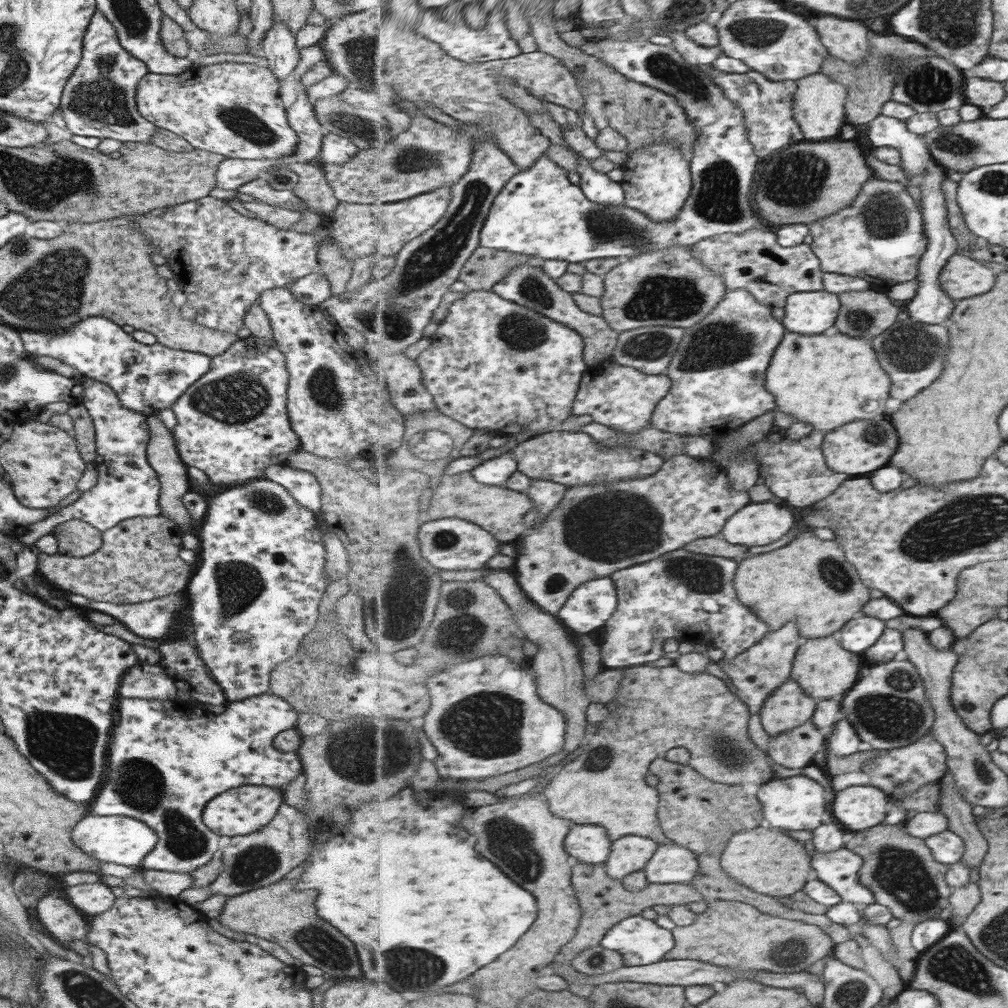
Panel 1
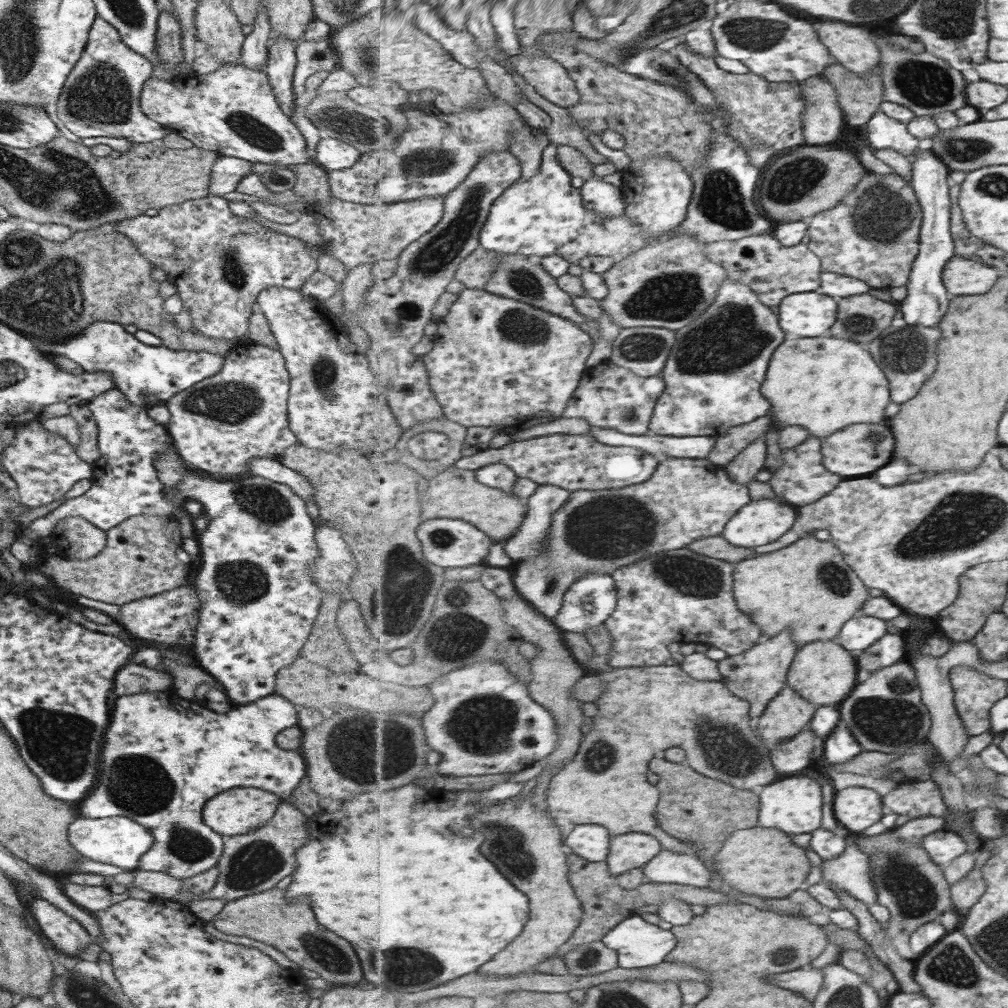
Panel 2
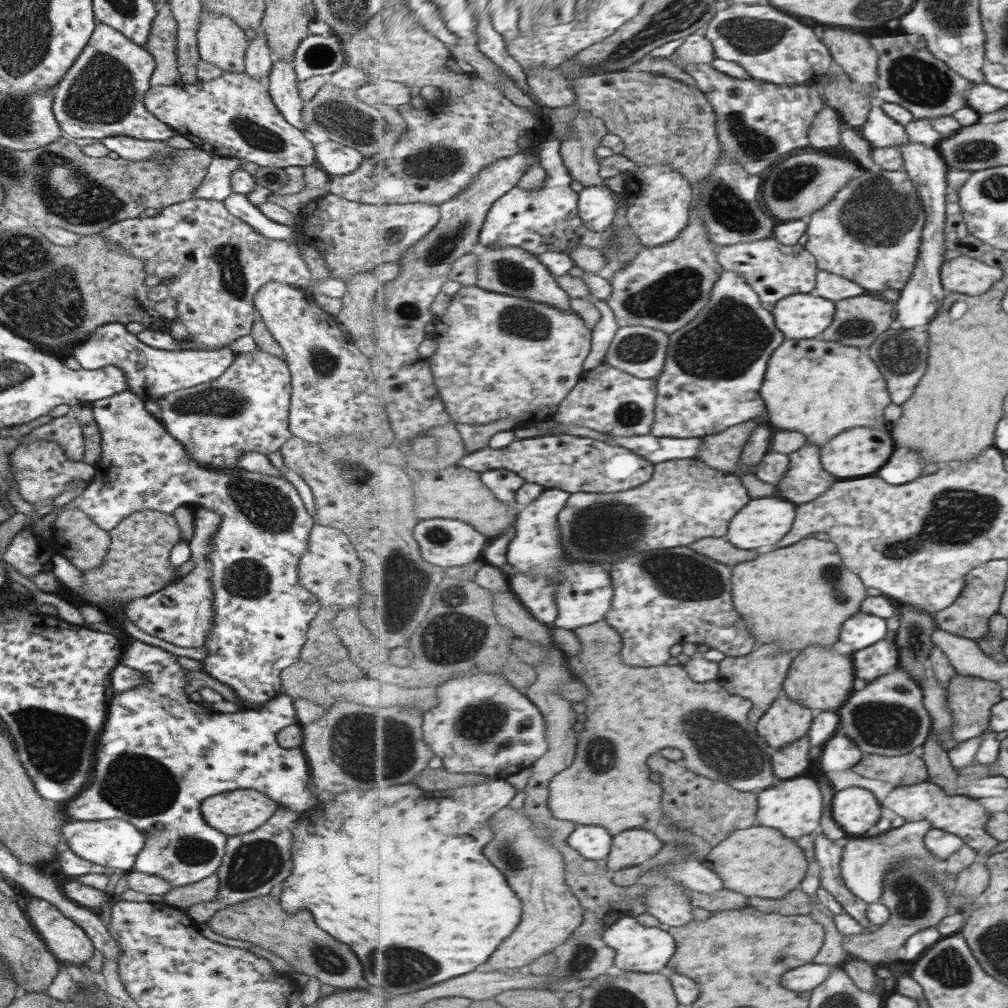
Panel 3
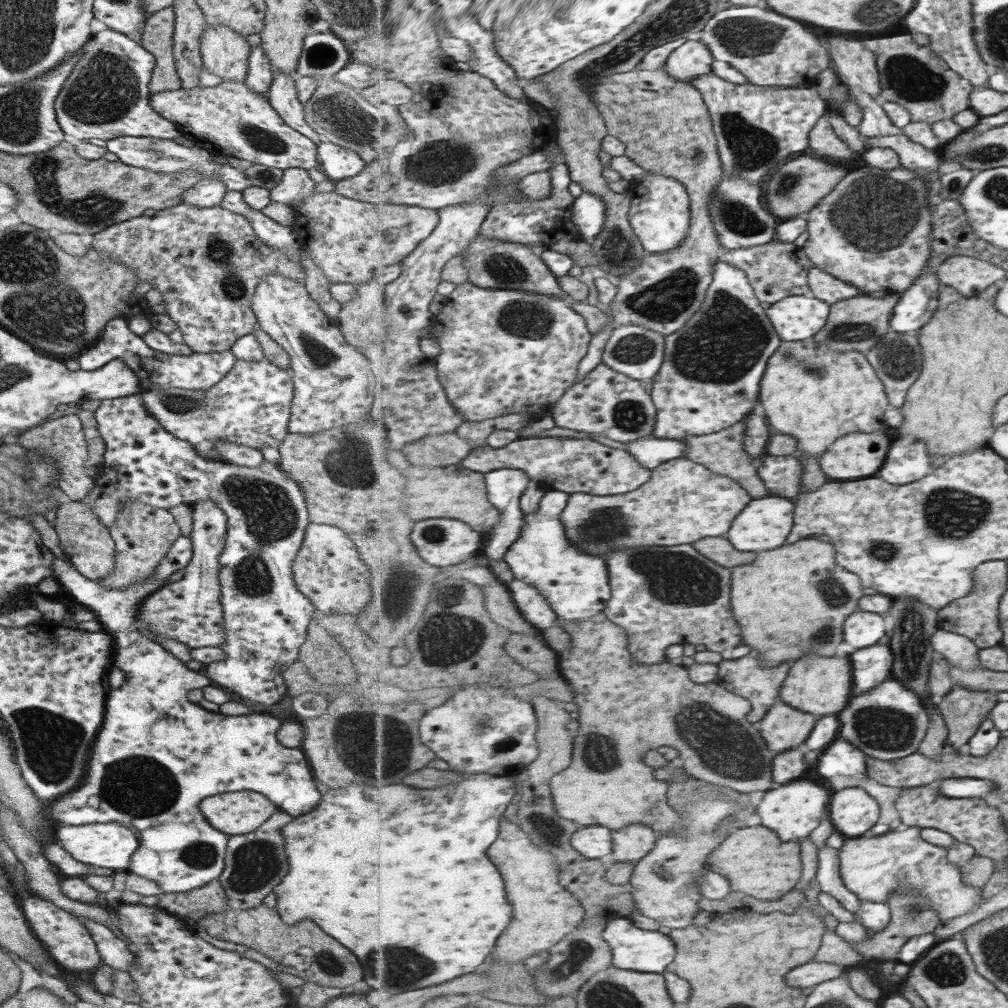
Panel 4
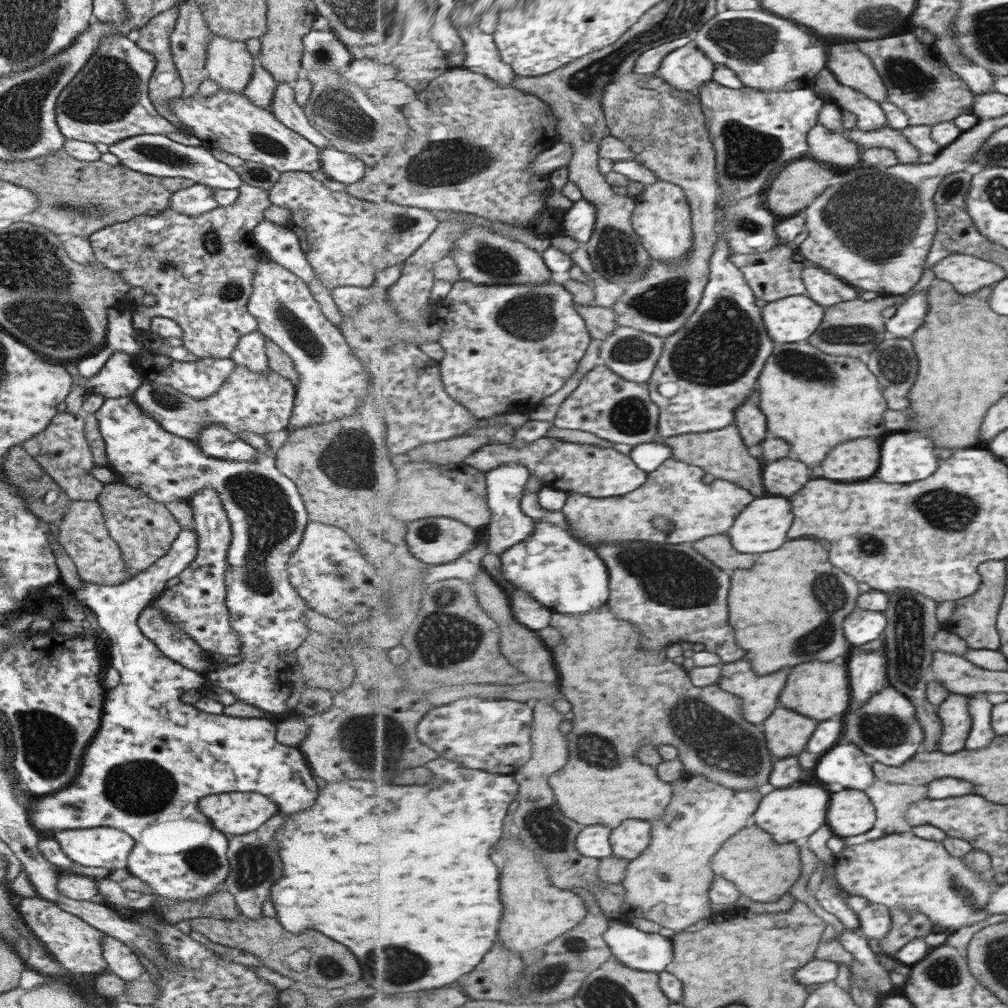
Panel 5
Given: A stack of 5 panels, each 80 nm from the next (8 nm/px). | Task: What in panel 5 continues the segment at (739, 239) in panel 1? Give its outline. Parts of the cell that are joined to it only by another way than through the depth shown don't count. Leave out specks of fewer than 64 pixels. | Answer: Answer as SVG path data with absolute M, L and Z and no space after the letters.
M791 242L789 246L779 245L769 251L762 253L735 253L731 255L731 261L741 269L754 289L755 296L767 303L781 300L788 296L805 295L807 290L804 281L803 269L809 264L801 253L801 244Z

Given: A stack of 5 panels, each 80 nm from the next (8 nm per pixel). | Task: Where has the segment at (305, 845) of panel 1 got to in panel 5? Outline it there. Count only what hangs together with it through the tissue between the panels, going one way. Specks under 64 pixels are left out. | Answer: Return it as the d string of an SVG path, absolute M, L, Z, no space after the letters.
M281 812L267 819L257 830L253 832L232 835L228 837L228 845L226 848L226 859L228 860L227 878L222 882L223 888L233 896L237 911L243 912L243 916L248 919L259 918L262 914L261 904L265 902L265 898L269 896L269 888L271 884L281 876L281 862L275 854L275 831L283 822Z

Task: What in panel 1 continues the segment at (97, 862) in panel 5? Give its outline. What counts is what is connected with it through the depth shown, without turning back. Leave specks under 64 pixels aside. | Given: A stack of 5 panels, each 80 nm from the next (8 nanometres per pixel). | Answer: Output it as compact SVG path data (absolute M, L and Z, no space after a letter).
M84 816L71 831L71 840L85 853L101 862L139 867L143 857L158 842L155 831L140 820L124 816Z

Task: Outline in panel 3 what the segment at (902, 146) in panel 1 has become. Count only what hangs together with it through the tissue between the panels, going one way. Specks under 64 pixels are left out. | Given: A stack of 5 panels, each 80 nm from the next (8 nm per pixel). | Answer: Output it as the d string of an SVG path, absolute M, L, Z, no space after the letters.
M880 102L872 108L861 134L873 148L901 147L910 142L906 126L891 119Z

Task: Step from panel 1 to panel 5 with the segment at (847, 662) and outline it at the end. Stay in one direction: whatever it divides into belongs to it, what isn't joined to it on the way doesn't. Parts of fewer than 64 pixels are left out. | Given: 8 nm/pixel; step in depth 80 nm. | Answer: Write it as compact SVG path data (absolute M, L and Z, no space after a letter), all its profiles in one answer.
M846 660L833 662L805 662L792 668L793 672L780 694L780 706L793 709L819 722L841 717L849 711L851 691L850 674Z

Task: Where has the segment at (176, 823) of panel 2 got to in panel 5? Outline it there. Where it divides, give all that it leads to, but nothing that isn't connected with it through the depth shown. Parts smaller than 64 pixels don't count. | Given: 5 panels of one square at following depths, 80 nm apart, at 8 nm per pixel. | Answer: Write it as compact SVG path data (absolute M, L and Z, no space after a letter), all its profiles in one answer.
M190 525L190 528L179 531L179 534L173 539L171 546L161 558L158 558L151 566L148 566L145 570L139 572L139 574L125 580L125 582L119 583L118 585L100 585L82 581L80 588L74 591L71 590L75 599L77 599L81 605L91 610L91 613L95 615L97 626L99 626L103 633L106 633L107 639L109 639L109 646L105 652L109 657L111 667L120 674L119 684L112 689L105 690L100 725L82 754L82 760L80 761L81 768L78 769L76 777L67 786L55 792L42 795L41 797L35 796L32 804L30 804L30 808L27 810L27 818L31 826L37 830L40 835L51 835L60 830L93 827L113 827L126 832L134 840L134 845L126 858L126 870L131 876L135 876L146 885L149 885L152 890L151 894L176 901L199 900L212 892L220 891L223 889L222 882L227 878L229 868L228 860L226 859L228 836L215 830L209 822L209 819L197 810L199 798L209 796L209 794L221 794L221 792L257 792L257 794L263 794L263 796L269 798L271 802L274 802L278 810L283 810L283 812L287 812L287 814L293 814L293 812L299 812L299 810L309 808L311 804L313 804L313 800L315 800L319 789L317 785L315 785L315 781L312 779L313 774L310 772L310 768L306 764L306 760L300 751L296 747L289 747L275 741L276 724L273 723L273 721L271 722L267 716L260 718L240 718L223 714L214 715L201 712L193 705L183 703L179 699L179 696L181 696L183 692L192 687L202 688L203 686L208 686L209 682L206 681L205 677L201 676L201 674L191 672L191 670L179 666L179 664L173 662L173 660L169 660L155 644L147 640L145 636L142 636L141 632L137 629L136 621L141 611L143 611L143 608L155 600L155 597L165 588L165 582L167 582L169 578L177 576L184 568L187 568L187 565L195 558L196 550L197 537Z

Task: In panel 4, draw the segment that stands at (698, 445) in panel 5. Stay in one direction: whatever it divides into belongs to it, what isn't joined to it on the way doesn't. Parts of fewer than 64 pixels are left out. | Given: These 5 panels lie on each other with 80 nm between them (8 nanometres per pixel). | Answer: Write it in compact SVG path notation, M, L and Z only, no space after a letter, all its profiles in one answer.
M742 421L741 423L734 424L733 427L710 435L683 438L682 441L688 444L685 457L699 464L706 465L707 468L720 475L734 478L743 488L749 490L751 496L763 498L763 496L769 496L769 488L767 488L765 481L758 473L758 468L753 466L753 456L746 451L745 438L747 427L748 424Z

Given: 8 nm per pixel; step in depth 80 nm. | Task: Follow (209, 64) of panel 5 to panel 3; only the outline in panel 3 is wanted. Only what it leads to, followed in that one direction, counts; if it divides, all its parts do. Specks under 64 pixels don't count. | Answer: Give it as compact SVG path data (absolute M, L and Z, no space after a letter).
M200 10L196 30L198 56L222 72L244 72L244 50L249 38L228 16Z

